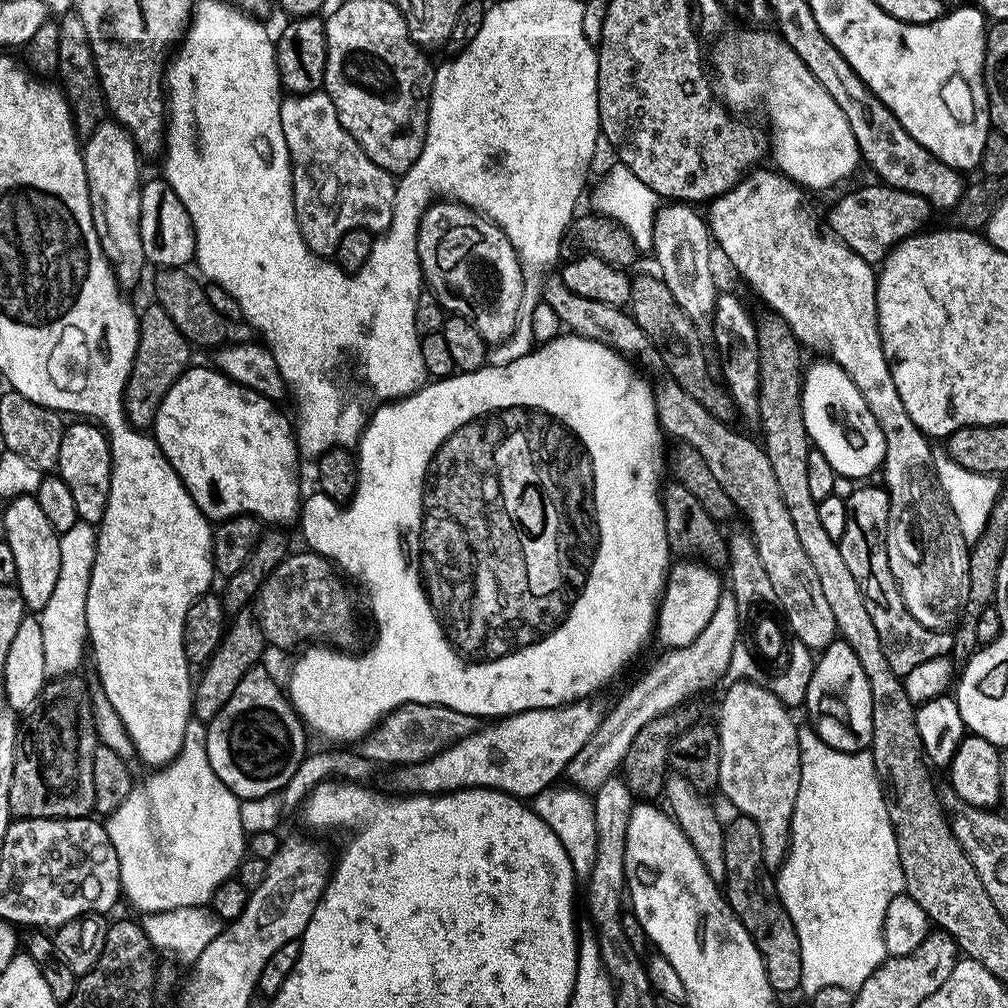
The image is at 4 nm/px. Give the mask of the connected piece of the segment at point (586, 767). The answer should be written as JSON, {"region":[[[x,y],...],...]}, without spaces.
{"region":[[[646,680],[640,684],[640,688],[629,687],[624,697],[613,706],[605,715],[604,720],[598,726],[598,730],[574,754],[574,758],[568,764],[566,780],[569,780],[576,788],[588,792],[579,792],[576,788],[560,788],[553,786],[542,790],[531,801],[532,811],[558,834],[558,842],[562,842],[562,850],[566,850],[566,858],[570,858],[570,866],[577,877],[586,878],[592,872],[594,866],[594,854],[598,850],[598,832],[594,826],[594,806],[593,797],[589,794],[595,794],[606,782],[606,778],[617,775],[621,771],[621,764],[626,758],[626,752],[630,747],[630,742],[638,735],[638,730],[642,729],[651,719],[657,715],[672,710],[672,700],[668,700],[668,692],[660,688],[660,680]]]}

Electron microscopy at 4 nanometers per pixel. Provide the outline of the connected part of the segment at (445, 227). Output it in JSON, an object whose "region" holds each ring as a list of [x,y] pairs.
{"region":[[[436,201],[425,210],[420,223],[418,258],[429,289],[445,311],[468,317],[490,346],[501,345],[514,333],[524,297],[523,265],[505,232],[488,217],[456,201]]]}

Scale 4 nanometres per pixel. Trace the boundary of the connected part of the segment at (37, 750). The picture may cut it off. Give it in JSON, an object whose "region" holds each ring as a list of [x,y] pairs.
{"region":[[[80,674],[58,676],[49,679],[47,683],[45,683],[43,690],[41,690],[40,697],[27,713],[27,716],[28,721],[26,721],[25,724],[23,721],[22,731],[19,733],[16,741],[14,774],[10,778],[10,794],[8,797],[10,798],[11,815],[22,820],[37,820],[38,818],[46,818],[47,820],[73,820],[79,816],[87,817],[96,806],[94,802],[94,750],[98,746],[96,727],[94,726],[94,714],[92,713],[90,684],[87,684],[87,682],[80,677]]]}

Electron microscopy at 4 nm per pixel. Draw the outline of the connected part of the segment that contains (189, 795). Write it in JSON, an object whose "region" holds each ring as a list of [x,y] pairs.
{"region":[[[189,720],[186,734],[182,734],[182,746],[175,758],[153,771],[156,773],[145,782],[141,792],[140,789],[133,790],[126,798],[128,804],[122,802],[124,808],[118,806],[118,810],[107,813],[106,818],[112,824],[106,819],[103,821],[106,834],[116,832],[116,828],[132,828],[132,836],[128,836],[128,840],[132,840],[132,848],[116,853],[123,899],[129,900],[140,914],[157,914],[182,907],[205,907],[211,901],[214,890],[237,875],[237,868],[246,857],[242,801],[220,781],[218,774],[214,774],[214,766],[210,766],[204,745],[207,733],[205,721]]]}

